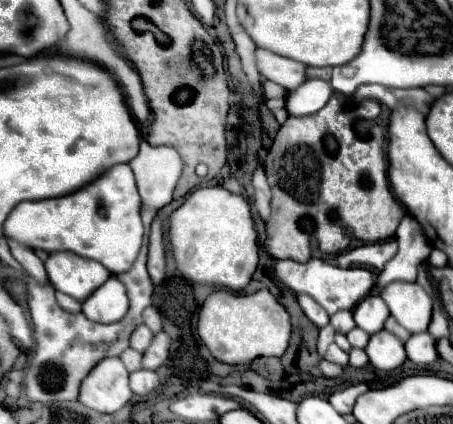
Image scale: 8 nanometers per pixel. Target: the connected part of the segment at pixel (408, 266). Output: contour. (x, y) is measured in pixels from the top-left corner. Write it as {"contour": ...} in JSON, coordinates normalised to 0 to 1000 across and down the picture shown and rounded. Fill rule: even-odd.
{"contour":[[[894,509],[876,538],[881,594],[868,613],[850,623],[828,665],[828,689],[841,689],[863,665],[916,665],[921,627],[938,618],[956,590],[929,533],[907,509]]]}

